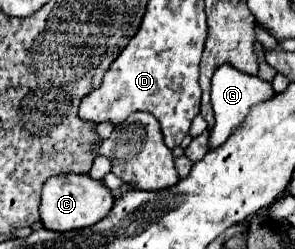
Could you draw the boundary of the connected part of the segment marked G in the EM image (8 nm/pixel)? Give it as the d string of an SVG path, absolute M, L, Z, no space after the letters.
M224 65L222 69L216 69L214 77L212 77L212 107L214 107L214 117L216 117L216 125L210 131L210 145L218 147L222 145L230 133L242 125L244 117L248 115L248 111L260 103L266 101L268 97L274 95L272 83L266 83L258 77L250 77L246 73L240 73L238 69L232 69L230 65Z

